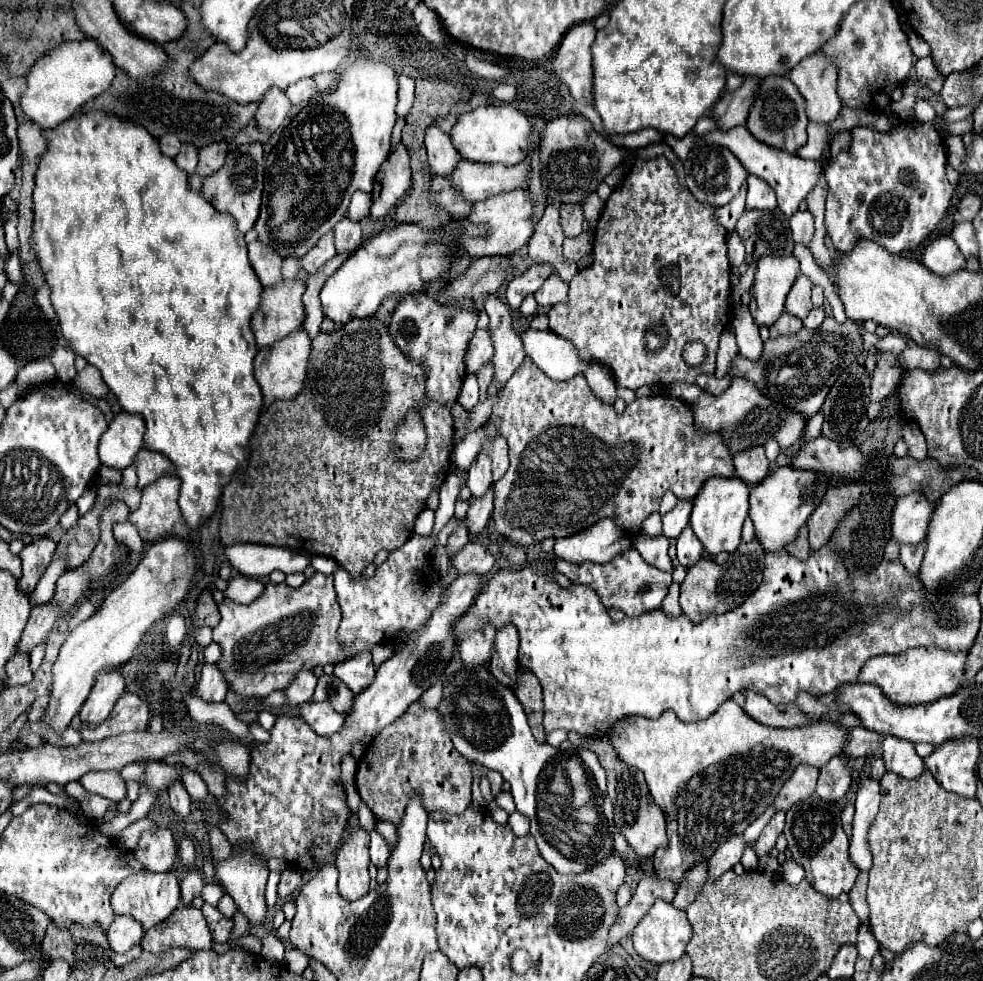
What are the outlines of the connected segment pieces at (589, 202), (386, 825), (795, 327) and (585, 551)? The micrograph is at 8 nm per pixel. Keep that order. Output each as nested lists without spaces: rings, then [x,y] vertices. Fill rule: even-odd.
[[[589,194],[585,198],[585,204],[583,204],[583,214],[585,214],[585,220],[597,220],[599,214],[603,210],[603,202],[599,200],[597,194]]]
[[[381,820],[381,822],[377,822],[377,828],[387,838],[389,846],[393,848],[395,846],[395,824],[393,822],[387,822],[387,820]]]
[[[783,312],[778,320],[770,327],[770,338],[773,336],[781,336],[781,334],[795,334],[803,328],[803,322],[787,312]]]
[[[611,518],[601,520],[587,528],[587,532],[579,532],[579,536],[567,536],[567,540],[555,540],[553,552],[555,558],[567,560],[573,564],[581,562],[597,562],[607,564],[619,552],[625,552],[631,546],[631,540],[615,526]]]

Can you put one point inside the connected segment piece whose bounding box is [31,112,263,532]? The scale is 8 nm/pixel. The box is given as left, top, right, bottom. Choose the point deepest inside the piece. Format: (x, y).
(151, 286)

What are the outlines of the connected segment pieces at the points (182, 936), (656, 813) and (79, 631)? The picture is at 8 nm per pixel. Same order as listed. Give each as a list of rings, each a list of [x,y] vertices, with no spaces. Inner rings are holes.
[[[179,906],[167,920],[145,932],[141,948],[145,952],[163,952],[171,946],[177,946],[197,952],[209,950],[211,942],[213,938],[201,910],[191,906]]]
[[[569,732],[569,740],[573,746],[593,750],[599,756],[599,762],[607,772],[607,796],[613,802],[615,826],[617,826],[617,830],[621,830],[627,844],[635,850],[635,854],[641,858],[653,858],[659,848],[667,848],[665,816],[663,816],[661,808],[651,800],[651,794],[649,794],[643,774],[637,768],[623,764],[619,760],[615,748],[611,746],[611,742],[605,736],[603,738],[583,738],[575,732]]]
[[[169,536],[155,542],[131,572],[131,576],[111,590],[101,608],[85,622],[81,622],[65,640],[59,650],[57,662],[53,664],[53,688],[51,700],[41,716],[39,724],[43,730],[51,730],[61,736],[79,714],[81,706],[89,698],[97,676],[107,670],[121,668],[135,652],[137,644],[143,640],[145,632],[153,622],[161,620],[169,610],[173,610],[189,592],[189,582],[193,578],[195,558],[189,542]]]

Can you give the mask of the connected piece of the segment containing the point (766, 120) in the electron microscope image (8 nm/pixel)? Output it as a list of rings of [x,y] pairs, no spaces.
[[[773,76],[763,78],[761,92],[747,118],[747,130],[763,144],[783,148],[793,154],[807,142],[807,132],[805,132],[807,122],[809,120],[807,120],[807,112],[805,112],[803,96],[799,96],[799,90],[795,88],[795,84],[791,84],[791,80],[781,78],[781,80],[775,80],[775,84],[773,84]]]

